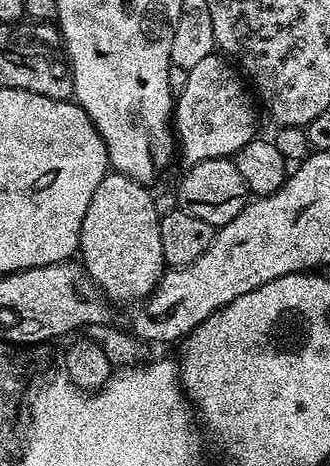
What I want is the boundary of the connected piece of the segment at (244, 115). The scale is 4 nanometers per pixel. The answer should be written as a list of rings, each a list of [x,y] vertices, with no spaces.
[[[215,53],[189,68],[188,81],[173,103],[173,130],[184,164],[234,157],[249,140],[256,138],[252,96],[242,82],[240,72]]]

